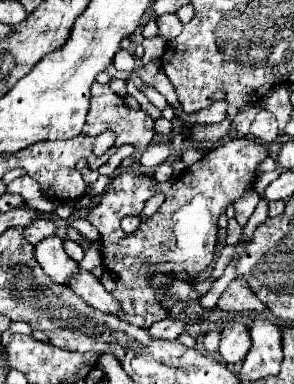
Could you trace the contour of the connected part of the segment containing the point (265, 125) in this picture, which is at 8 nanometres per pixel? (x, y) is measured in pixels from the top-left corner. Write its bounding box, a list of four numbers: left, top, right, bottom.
[250,109,278,145]

